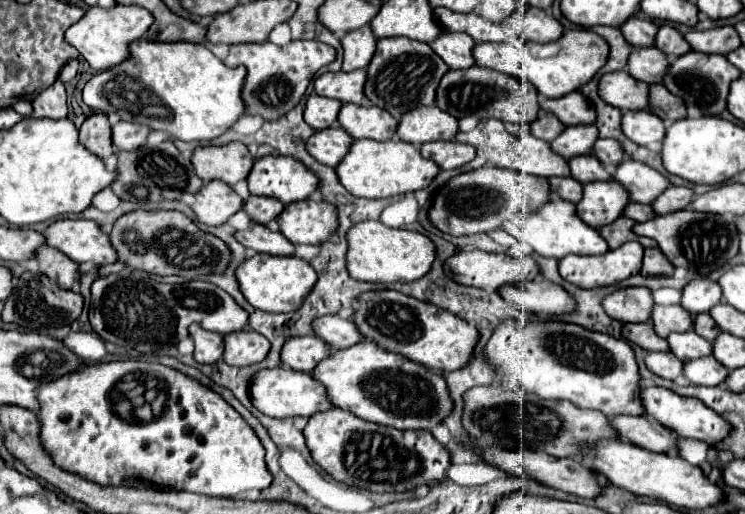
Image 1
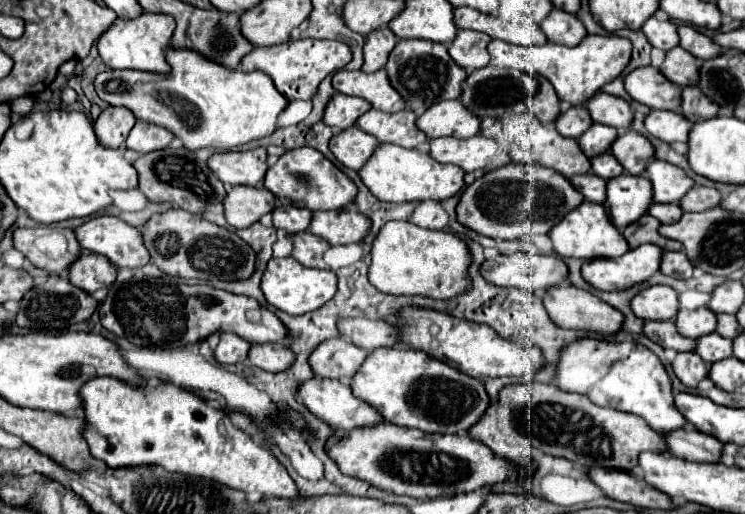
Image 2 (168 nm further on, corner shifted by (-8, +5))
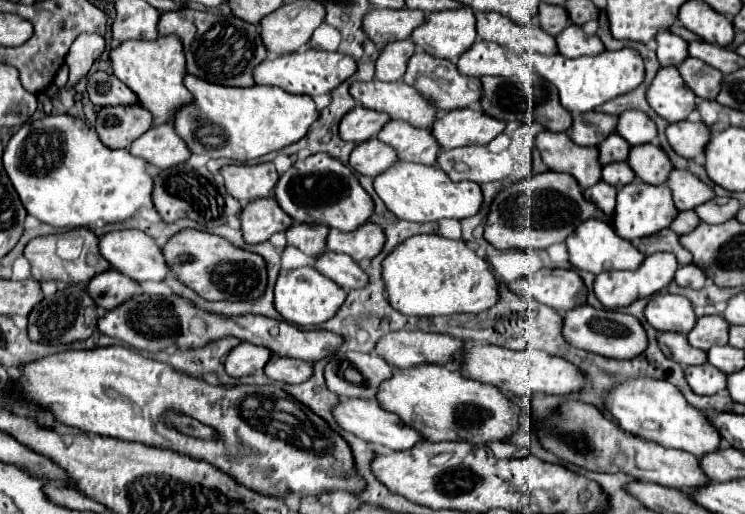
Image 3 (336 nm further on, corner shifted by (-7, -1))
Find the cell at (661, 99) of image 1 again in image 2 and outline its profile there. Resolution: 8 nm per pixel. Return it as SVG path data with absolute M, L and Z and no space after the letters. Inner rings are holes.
M697 86L683 88L683 104L681 104L683 116L695 124L699 120L709 120L719 114L719 106L713 104Z

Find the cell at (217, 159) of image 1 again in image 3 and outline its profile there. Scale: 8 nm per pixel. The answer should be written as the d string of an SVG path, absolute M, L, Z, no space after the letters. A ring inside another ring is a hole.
M272 162L262 164L228 164L220 168L228 194L232 194L240 204L254 198L264 198L272 194L276 184L276 168Z

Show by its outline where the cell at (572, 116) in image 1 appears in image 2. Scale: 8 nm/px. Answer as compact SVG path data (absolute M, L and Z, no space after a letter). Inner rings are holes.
M599 92L593 98L589 98L585 106L597 124L605 124L605 126L623 130L623 128L629 128L633 122L633 110L629 102L625 102L623 98Z

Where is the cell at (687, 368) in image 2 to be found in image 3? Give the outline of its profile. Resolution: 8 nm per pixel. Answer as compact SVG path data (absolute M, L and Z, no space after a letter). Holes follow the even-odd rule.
M710 364L684 368L684 378L696 394L716 394L726 388L726 374Z

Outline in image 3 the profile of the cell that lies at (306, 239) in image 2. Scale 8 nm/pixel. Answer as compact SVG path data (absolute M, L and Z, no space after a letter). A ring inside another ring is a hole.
M324 252L314 260L314 268L328 276L330 280L334 280L336 284L340 284L344 290L354 290L366 284L368 276L364 274L364 270L346 254L338 254L338 252Z

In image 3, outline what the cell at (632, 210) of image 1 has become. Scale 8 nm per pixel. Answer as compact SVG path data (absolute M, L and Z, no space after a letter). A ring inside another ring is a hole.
M688 210L688 212L678 212L678 216L672 220L670 228L676 232L676 234L686 234L688 230L692 230L692 226L696 226L696 222L700 222L700 218Z

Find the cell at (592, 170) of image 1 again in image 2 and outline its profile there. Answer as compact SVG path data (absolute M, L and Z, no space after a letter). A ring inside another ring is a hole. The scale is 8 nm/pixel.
M605 152L605 154L601 154L601 156L591 158L591 164L593 164L593 168L591 168L593 174L601 176L603 180L611 180L613 176L623 174L621 164L617 162L617 158L613 158L611 152Z

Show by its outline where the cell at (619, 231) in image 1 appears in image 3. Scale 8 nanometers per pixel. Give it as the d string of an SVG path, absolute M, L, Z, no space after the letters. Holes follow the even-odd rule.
M664 228L652 236L646 238L638 238L632 242L644 256L654 254L654 252L672 252L678 260L678 264L690 264L692 262L692 254L688 254L688 250L684 250L678 242L678 234L672 232L670 228Z

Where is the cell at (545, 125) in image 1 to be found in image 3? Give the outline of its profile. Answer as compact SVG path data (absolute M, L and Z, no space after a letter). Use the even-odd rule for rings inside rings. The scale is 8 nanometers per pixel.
M584 112L576 114L572 118L572 128L570 128L570 140L582 146L596 146L600 140L604 140L608 134L614 132L616 126L616 116L602 114L602 112Z

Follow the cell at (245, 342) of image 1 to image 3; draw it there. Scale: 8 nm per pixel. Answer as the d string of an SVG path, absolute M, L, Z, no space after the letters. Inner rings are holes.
M272 356L272 360L268 360L268 364L264 366L264 374L278 382L300 384L312 376L312 364L296 358Z

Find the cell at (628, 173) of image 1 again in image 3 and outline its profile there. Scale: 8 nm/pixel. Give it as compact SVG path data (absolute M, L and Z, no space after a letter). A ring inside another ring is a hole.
M672 170L666 180L666 186L670 188L674 206L678 210L692 210L714 198L712 188L702 180L698 180L688 170Z

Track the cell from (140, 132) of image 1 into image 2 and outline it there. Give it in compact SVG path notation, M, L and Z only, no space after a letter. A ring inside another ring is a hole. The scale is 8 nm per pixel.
M137 120L133 130L129 132L129 138L125 140L125 144L127 144L127 148L131 148L135 152L149 154L149 152L167 148L173 138L175 136L169 130L165 130L165 128L157 126L157 124Z

